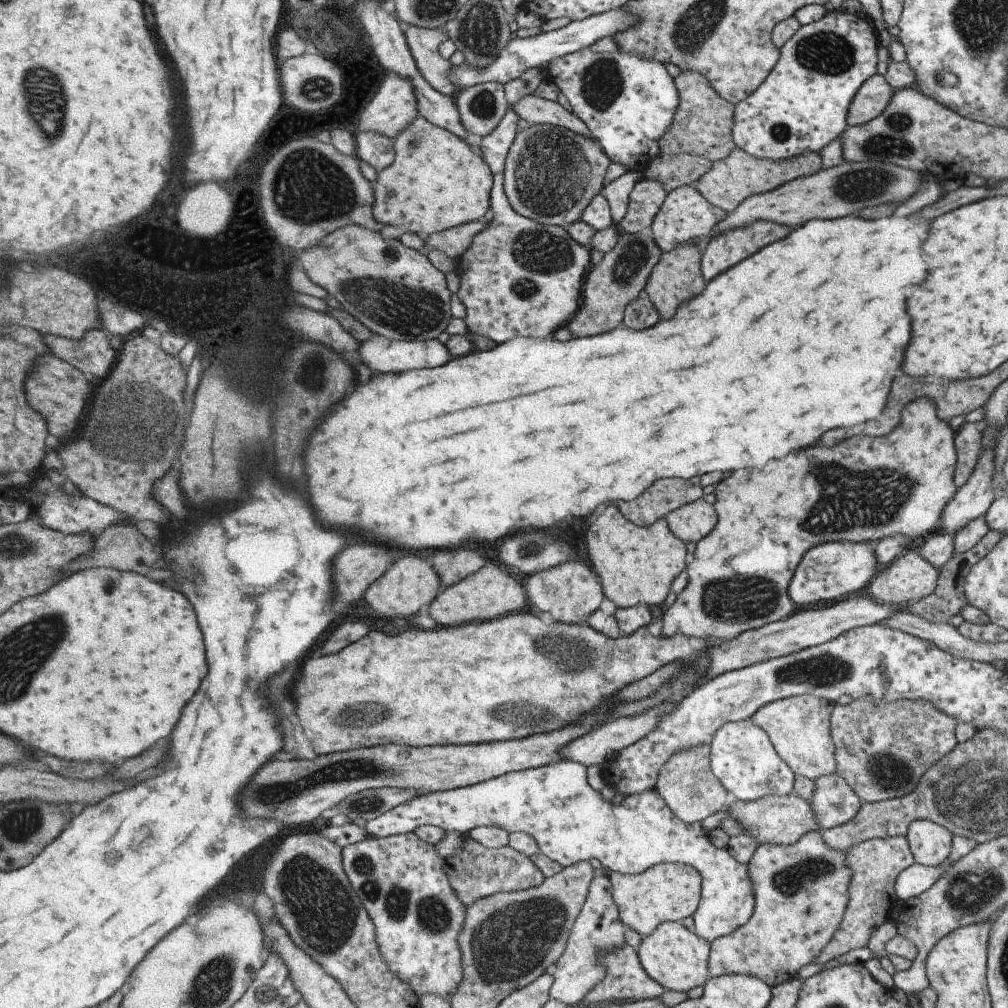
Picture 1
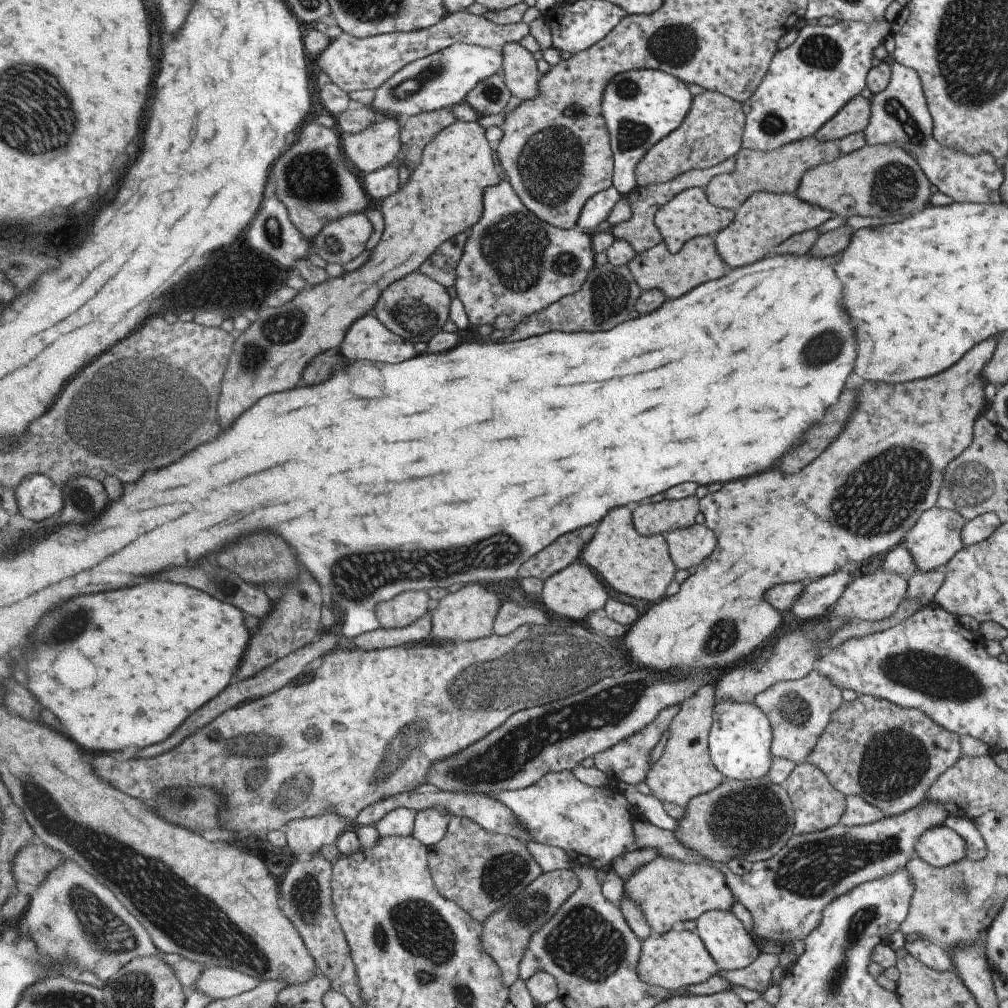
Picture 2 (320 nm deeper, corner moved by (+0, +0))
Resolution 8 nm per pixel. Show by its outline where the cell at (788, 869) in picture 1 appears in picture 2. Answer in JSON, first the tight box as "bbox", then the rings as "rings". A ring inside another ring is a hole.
{"bbox":[633,799,946,949],"rings":[[[924,799],[901,815],[888,815],[871,824],[847,827],[838,823],[820,832],[793,835],[777,854],[753,863],[749,872],[742,876],[733,874],[726,864],[711,862],[699,856],[699,852],[683,848],[675,840],[673,832],[657,828],[640,816],[635,815],[633,819],[633,834],[637,849],[655,848],[657,855],[667,860],[704,863],[717,868],[735,901],[749,912],[753,928],[751,934],[759,940],[773,940],[773,944],[779,944],[782,949],[790,942],[804,940],[819,924],[821,910],[835,898],[859,884],[905,868],[915,855],[915,842],[919,836],[933,826],[943,825],[946,816],[941,804]]]}

